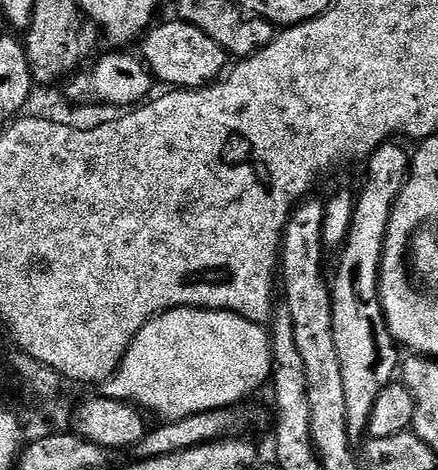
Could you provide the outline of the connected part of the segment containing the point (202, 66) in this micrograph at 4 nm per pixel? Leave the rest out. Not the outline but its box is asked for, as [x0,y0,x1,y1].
[140,22,228,89]

